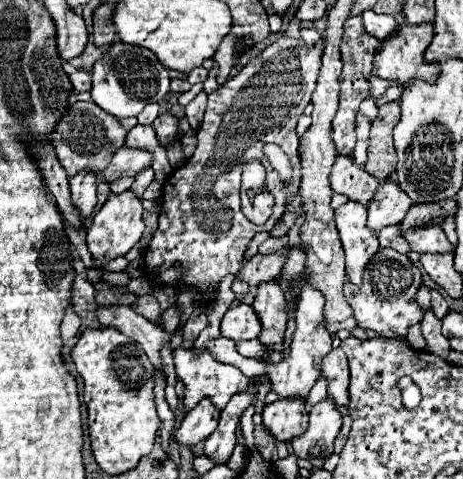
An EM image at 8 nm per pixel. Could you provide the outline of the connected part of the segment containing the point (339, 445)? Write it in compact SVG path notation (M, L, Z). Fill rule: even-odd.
M344 415L342 417L343 423L341 430L334 441L334 453L340 454L342 451L344 444L347 442L348 434L351 429L351 417L349 415Z

